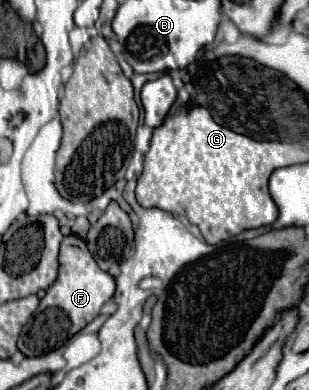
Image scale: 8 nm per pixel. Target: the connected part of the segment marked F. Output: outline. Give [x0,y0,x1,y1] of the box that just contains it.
[19,236,115,356]

